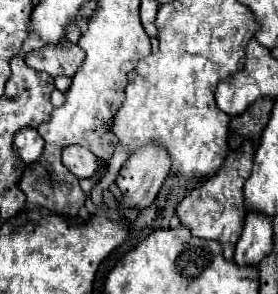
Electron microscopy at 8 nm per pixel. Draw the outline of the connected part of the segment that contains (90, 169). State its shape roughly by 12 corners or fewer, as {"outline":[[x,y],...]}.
{"outline":[[80,145],[62,149],[62,163],[78,179],[94,177],[98,157]]}

